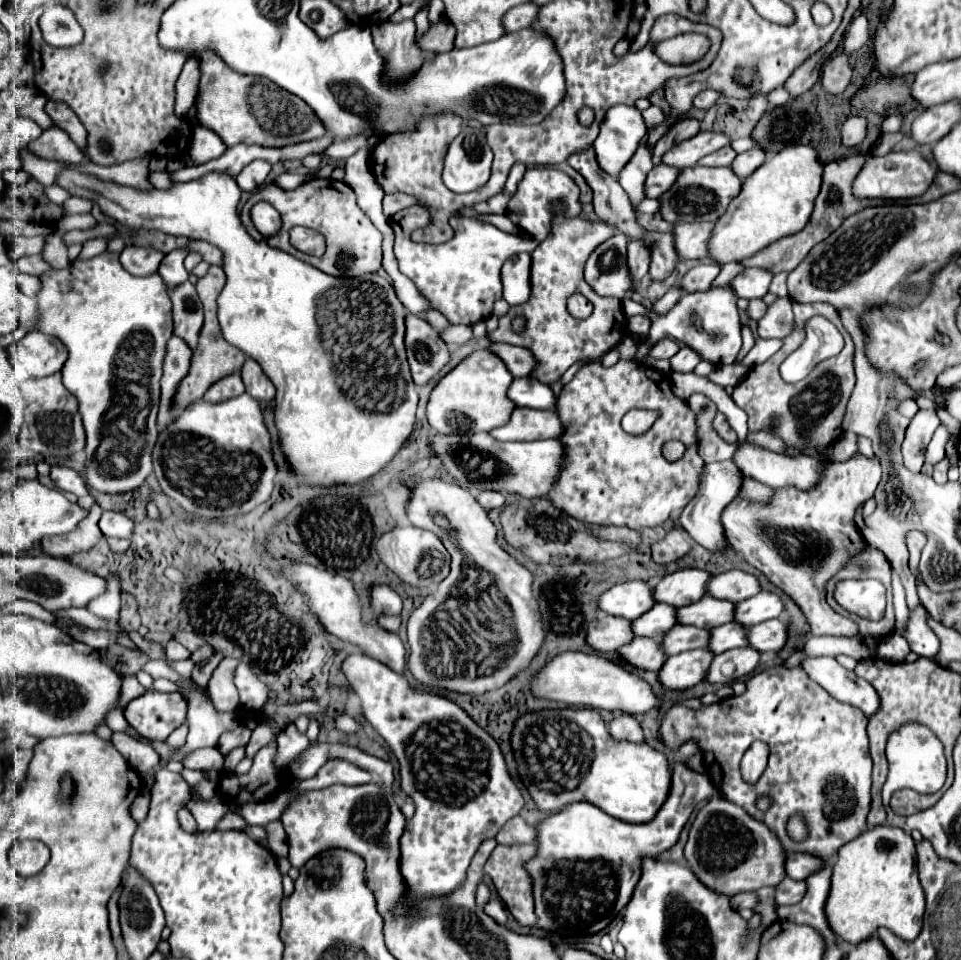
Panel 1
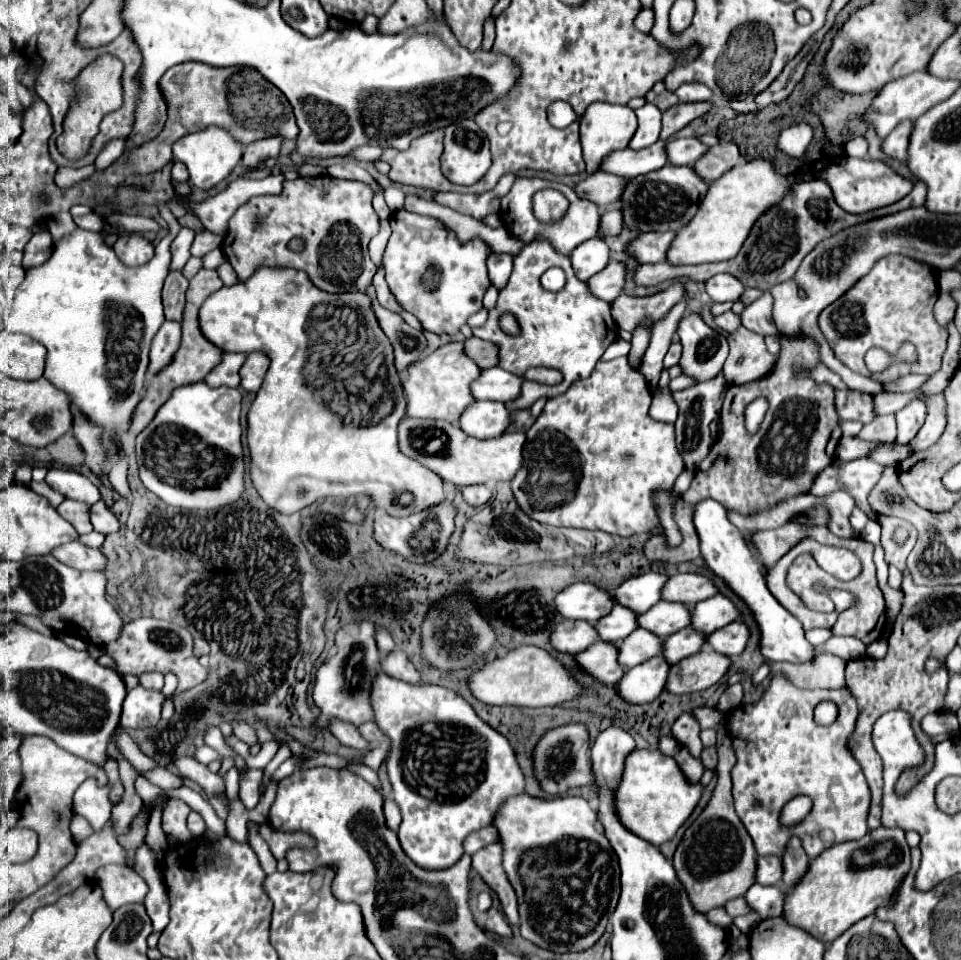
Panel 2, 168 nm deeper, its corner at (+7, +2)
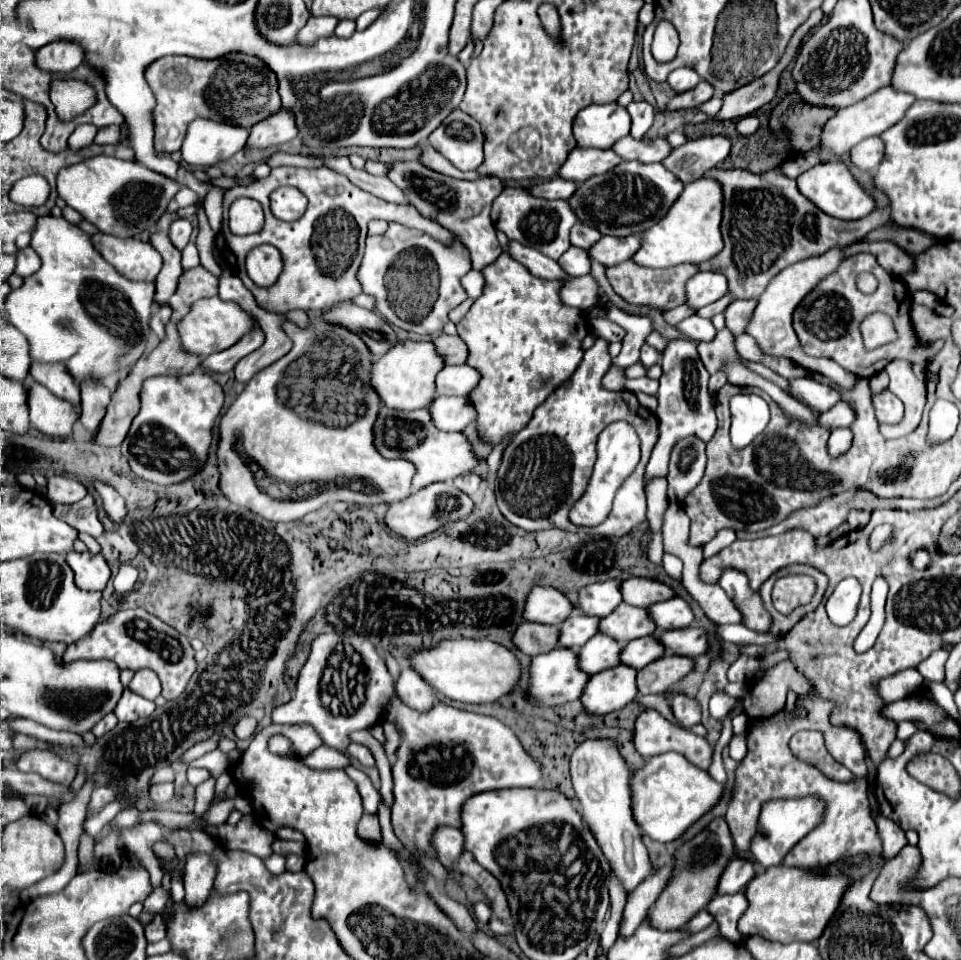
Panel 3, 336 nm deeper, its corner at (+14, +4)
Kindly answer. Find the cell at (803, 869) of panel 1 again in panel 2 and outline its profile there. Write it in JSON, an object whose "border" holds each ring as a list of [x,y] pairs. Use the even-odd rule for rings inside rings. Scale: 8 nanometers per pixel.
{"border":[[[758,857],[758,871],[756,871],[756,883],[762,885],[778,885],[782,879],[782,859],[780,857]]]}

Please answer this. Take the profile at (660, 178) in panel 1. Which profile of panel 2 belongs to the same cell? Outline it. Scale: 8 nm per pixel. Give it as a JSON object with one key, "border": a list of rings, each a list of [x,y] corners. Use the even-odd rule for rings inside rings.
{"border":[[[598,171],[594,175],[588,175],[582,183],[578,183],[576,193],[584,199],[590,199],[596,205],[608,205],[618,203],[622,199],[626,183],[628,183],[626,177]]]}

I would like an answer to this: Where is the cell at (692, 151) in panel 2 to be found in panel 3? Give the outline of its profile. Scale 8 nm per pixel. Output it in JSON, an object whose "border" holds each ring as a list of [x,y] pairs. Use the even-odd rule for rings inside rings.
{"border":[[[631,135],[617,141],[611,149],[623,161],[641,161],[641,163],[663,161],[671,153],[671,147],[665,139],[639,139],[637,141]]]}

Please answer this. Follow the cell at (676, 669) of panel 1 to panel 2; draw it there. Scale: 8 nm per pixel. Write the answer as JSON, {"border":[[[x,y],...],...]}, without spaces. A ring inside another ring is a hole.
{"border":[[[652,657],[646,663],[628,669],[624,679],[618,683],[618,691],[628,703],[650,703],[666,689],[668,673],[670,663],[664,657]]]}

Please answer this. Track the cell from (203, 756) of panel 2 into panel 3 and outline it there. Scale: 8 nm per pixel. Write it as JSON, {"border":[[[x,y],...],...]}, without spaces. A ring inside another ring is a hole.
{"border":[[[243,815],[243,819],[233,827],[229,823],[216,826],[219,840],[229,849],[241,849],[247,853],[253,853],[261,859],[273,855],[273,833],[261,827],[259,823],[253,823],[251,815]]]}

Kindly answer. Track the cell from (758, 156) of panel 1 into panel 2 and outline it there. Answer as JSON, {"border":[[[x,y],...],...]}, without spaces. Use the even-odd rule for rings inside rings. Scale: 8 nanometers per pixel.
{"border":[[[722,141],[716,147],[710,147],[710,151],[694,165],[696,173],[702,175],[702,179],[714,181],[716,177],[724,175],[728,169],[736,167],[740,163],[742,155],[740,149],[734,143],[726,143]]]}

